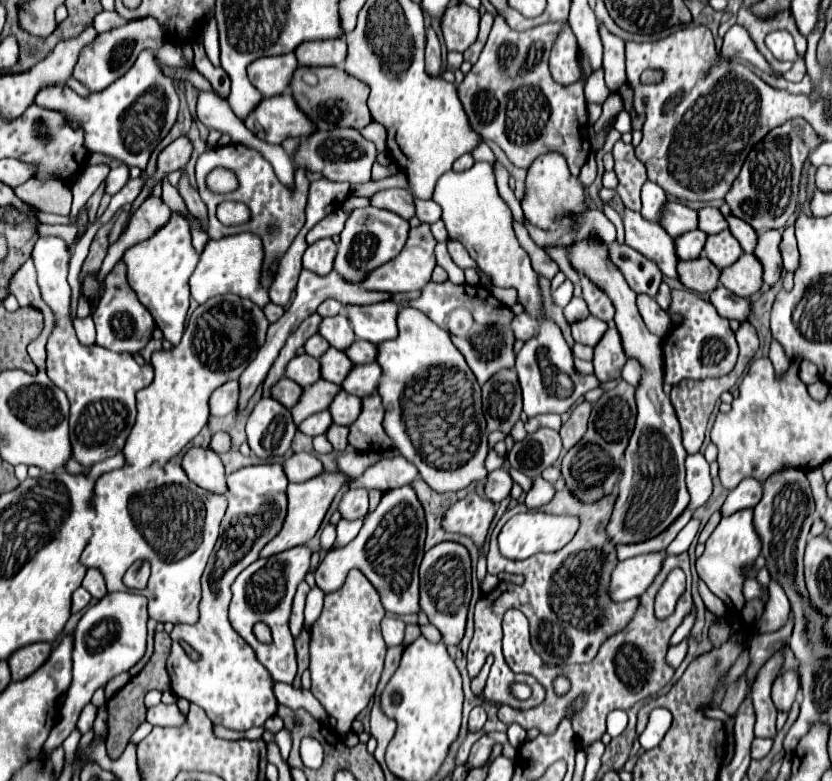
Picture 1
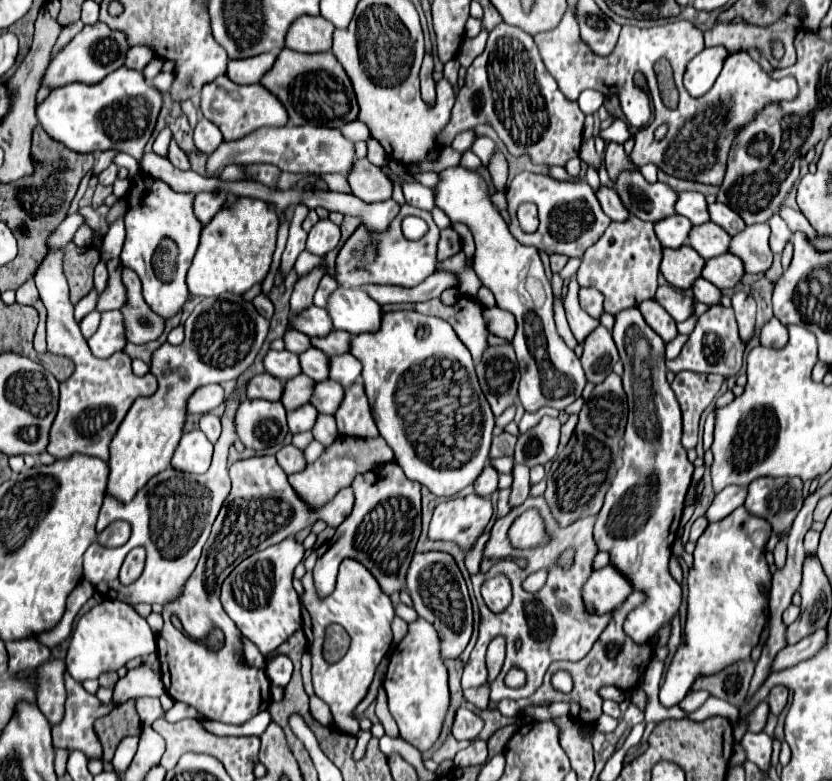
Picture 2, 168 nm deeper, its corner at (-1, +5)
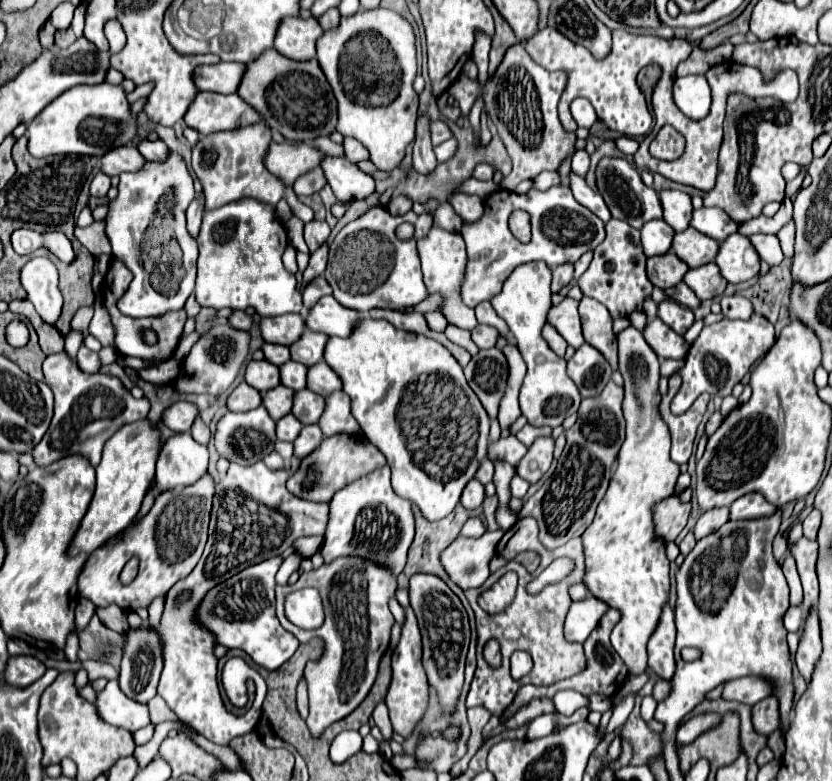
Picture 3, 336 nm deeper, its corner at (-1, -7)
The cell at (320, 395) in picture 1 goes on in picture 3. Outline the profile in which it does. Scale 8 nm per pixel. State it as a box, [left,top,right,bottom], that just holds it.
[261,386,293,422]

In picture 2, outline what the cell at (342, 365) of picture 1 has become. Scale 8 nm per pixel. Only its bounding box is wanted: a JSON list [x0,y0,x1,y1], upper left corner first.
[299,348,329,382]

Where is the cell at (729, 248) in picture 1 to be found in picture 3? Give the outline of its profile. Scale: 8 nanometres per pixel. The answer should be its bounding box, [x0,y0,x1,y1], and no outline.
[671,228,719,268]

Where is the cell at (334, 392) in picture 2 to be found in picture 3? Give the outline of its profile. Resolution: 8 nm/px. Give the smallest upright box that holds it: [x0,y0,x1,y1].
[291,388,325,424]

